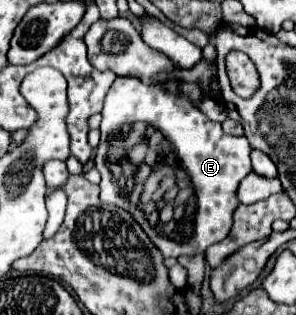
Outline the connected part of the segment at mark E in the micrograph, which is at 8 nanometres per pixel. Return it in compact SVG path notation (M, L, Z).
M127 76L117 78L113 82L113 88L109 88L109 92L105 96L105 106L101 110L101 114L103 114L101 142L97 146L97 156L95 156L95 168L101 172L101 184L99 184L101 186L101 200L107 204L115 204L119 208L131 210L131 206L127 206L127 200L121 196L121 190L115 184L113 174L107 166L109 140L113 140L113 136L119 132L119 128L123 124L145 122L145 124L155 126L171 142L183 170L187 172L187 176L193 184L195 198L197 198L197 210L195 210L195 218L193 218L191 240L177 242L177 240L171 240L171 238L159 236L159 234L149 236L157 244L157 248L161 248L161 254L165 258L169 258L169 256L179 258L181 254L201 254L211 244L223 240L229 234L229 228L233 224L233 208L237 208L237 202L239 202L235 196L235 190L237 190L241 178L245 178L251 172L249 140L245 136L237 138L237 136L225 134L221 130L221 124L209 120L205 114L201 114L195 108L195 103L206 98L196 82L176 81L179 82L179 87L185 96L165 94L159 88L159 84L147 86L137 78L127 78Z

